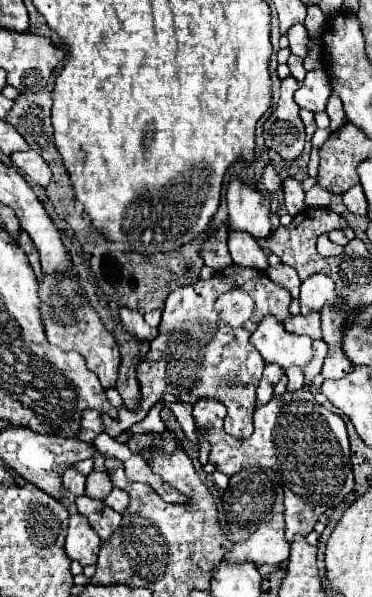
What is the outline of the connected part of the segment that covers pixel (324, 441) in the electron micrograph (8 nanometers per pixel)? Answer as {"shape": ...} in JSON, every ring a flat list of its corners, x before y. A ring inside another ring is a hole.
{"shape":[[307,388,273,396,265,406,255,408,254,432,249,440,239,440,225,434,223,404,215,398,197,400,193,406,193,418,201,430,205,424,213,424,213,430,205,434,205,438,211,442,209,460,217,464,219,472,233,476,233,472,257,466,271,468,279,474,279,482,285,490,285,522,289,542,295,534,307,536,313,532,319,516,343,502,353,490,353,470,349,460,345,422,341,416,317,404]]}

